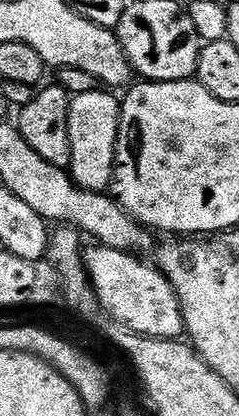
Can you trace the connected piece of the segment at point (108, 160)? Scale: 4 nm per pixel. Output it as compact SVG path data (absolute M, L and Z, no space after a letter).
M112 91L85 92L69 105L71 162L68 171L74 184L83 192L105 194L113 184L113 167L117 164L117 139L121 136L121 108Z

